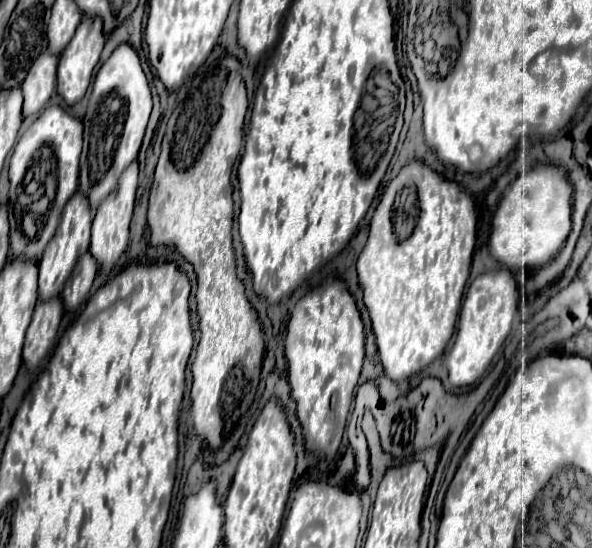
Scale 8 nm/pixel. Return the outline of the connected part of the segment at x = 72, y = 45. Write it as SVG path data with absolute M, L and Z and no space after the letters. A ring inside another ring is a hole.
M83 16L71 42L65 46L63 54L59 56L59 66L57 66L57 92L63 96L63 100L67 104L75 104L87 92L87 88L91 84L91 74L93 74L95 64L99 62L103 44L105 44L105 32L103 32L101 18L99 16L93 16L93 18Z

